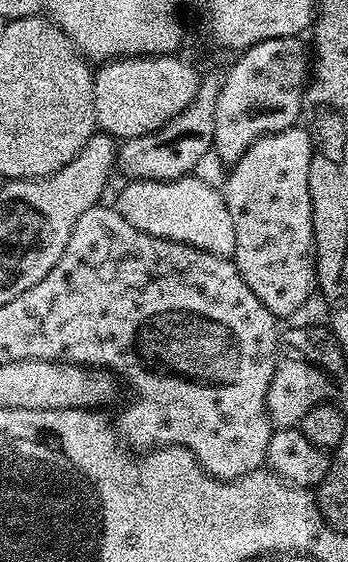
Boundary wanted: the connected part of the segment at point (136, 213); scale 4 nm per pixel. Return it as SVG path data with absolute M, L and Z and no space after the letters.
M187 175L175 181L127 180L120 188L118 212L140 231L153 237L179 241L212 255L233 258L236 247L236 227L228 215L226 199L221 188L213 189L198 175Z

